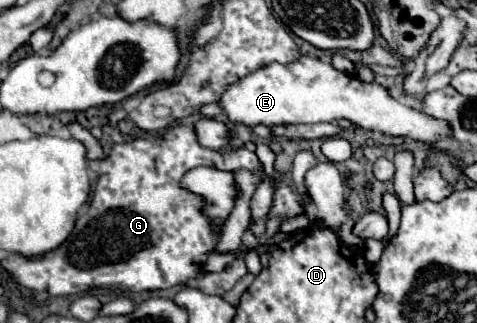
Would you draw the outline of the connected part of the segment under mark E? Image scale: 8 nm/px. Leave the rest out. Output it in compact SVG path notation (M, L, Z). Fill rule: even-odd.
M306 54L300 56L296 62L274 62L240 78L240 82L228 86L218 104L230 122L240 122L246 126L316 124L344 118L370 132L414 138L428 144L434 144L438 138L452 138L452 126L448 126L448 122L400 104L378 82L366 84L356 76L336 70L330 62Z

